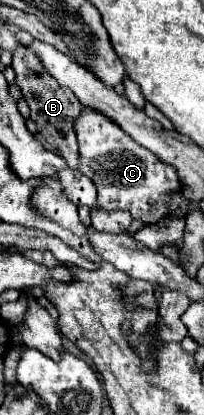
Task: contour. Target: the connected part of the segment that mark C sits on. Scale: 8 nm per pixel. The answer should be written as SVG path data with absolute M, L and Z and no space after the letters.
M82 107L82 113L74 119L74 131L80 147L78 169L96 185L100 209L128 211L132 219L138 219L144 225L156 223L164 217L170 193L176 193L182 187L172 165L166 165L154 153L144 151L142 145L132 141L112 119L90 107Z

